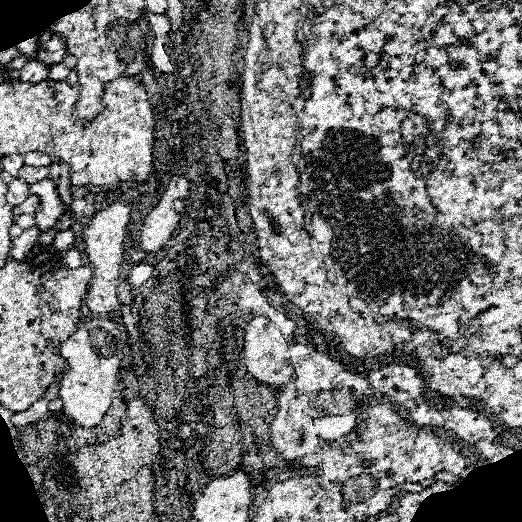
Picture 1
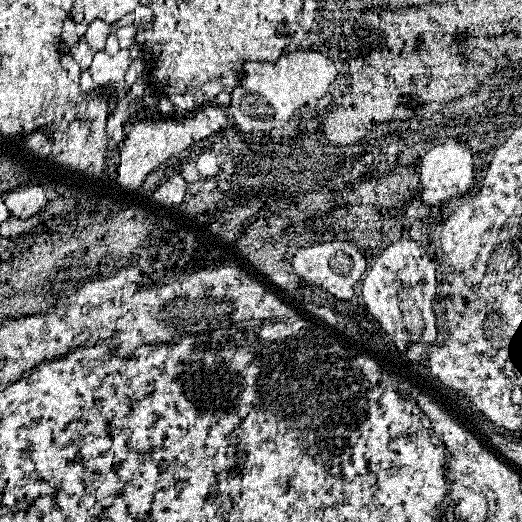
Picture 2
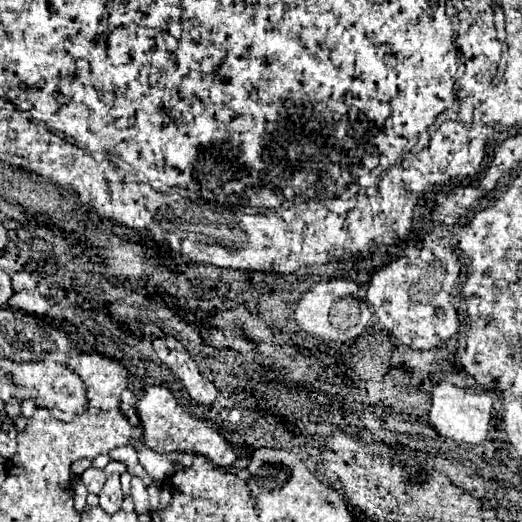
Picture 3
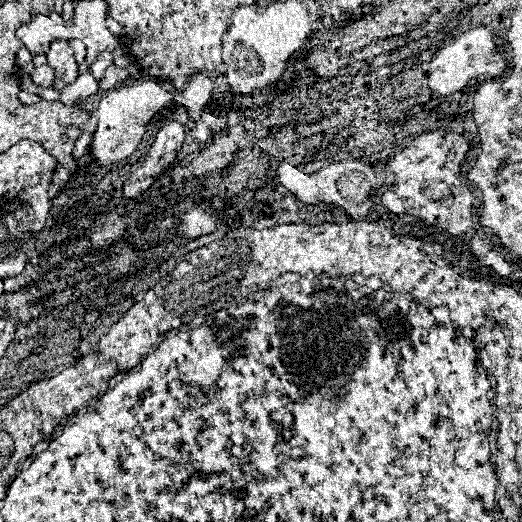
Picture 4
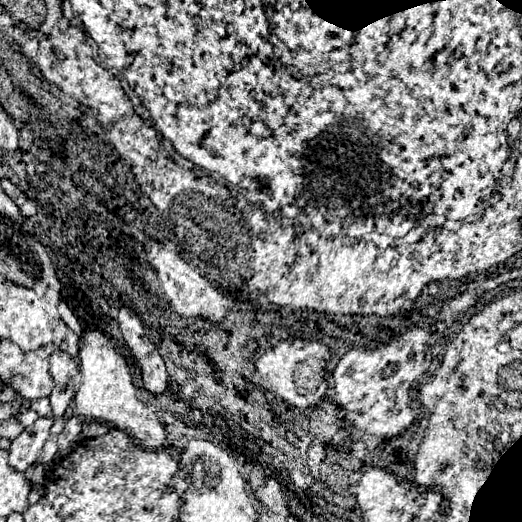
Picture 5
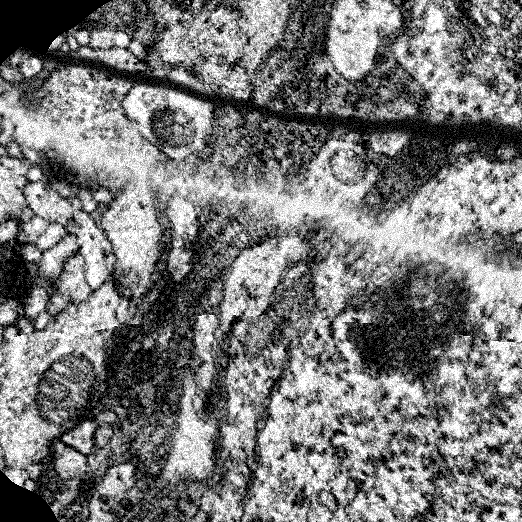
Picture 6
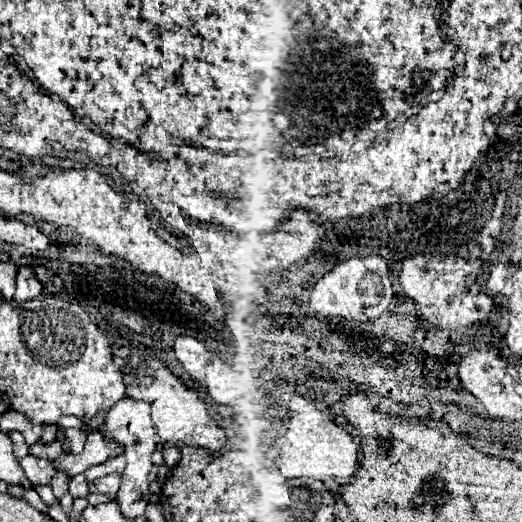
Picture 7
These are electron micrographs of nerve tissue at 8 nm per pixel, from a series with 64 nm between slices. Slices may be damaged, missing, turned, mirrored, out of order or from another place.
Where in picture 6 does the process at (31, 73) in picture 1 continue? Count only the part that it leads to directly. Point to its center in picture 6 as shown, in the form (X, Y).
(7, 311)

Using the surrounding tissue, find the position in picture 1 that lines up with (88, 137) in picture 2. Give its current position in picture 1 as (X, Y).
(93, 168)

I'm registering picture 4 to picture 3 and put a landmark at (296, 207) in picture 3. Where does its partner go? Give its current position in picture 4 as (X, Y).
(299, 279)

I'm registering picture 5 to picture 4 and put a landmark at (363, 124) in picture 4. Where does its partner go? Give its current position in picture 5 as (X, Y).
(310, 437)

